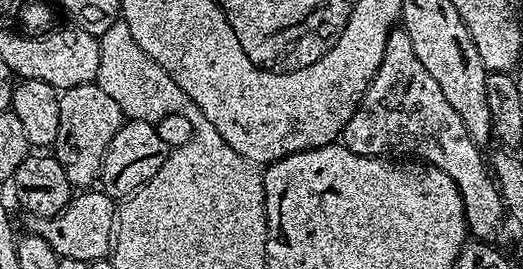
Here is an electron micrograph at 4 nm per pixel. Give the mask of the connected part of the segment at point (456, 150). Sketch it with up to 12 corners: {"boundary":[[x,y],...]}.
{"boundary":[[393,28],[342,143],[456,183],[477,241],[506,224],[481,147]]}

